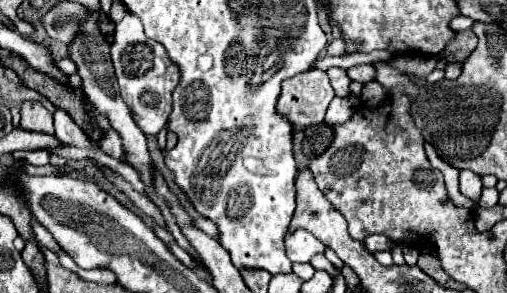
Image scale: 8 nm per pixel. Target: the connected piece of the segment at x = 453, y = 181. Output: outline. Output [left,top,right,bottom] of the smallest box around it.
[425,142,477,210]

